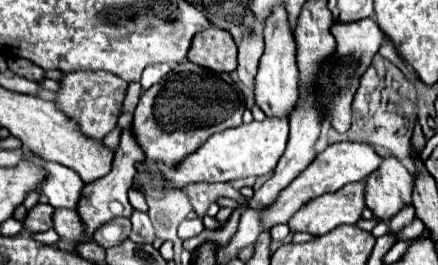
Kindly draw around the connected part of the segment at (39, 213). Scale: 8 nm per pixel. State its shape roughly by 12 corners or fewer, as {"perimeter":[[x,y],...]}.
{"perimeter":[[37,203],[23,219],[23,229],[43,233],[53,227],[51,205]]}

